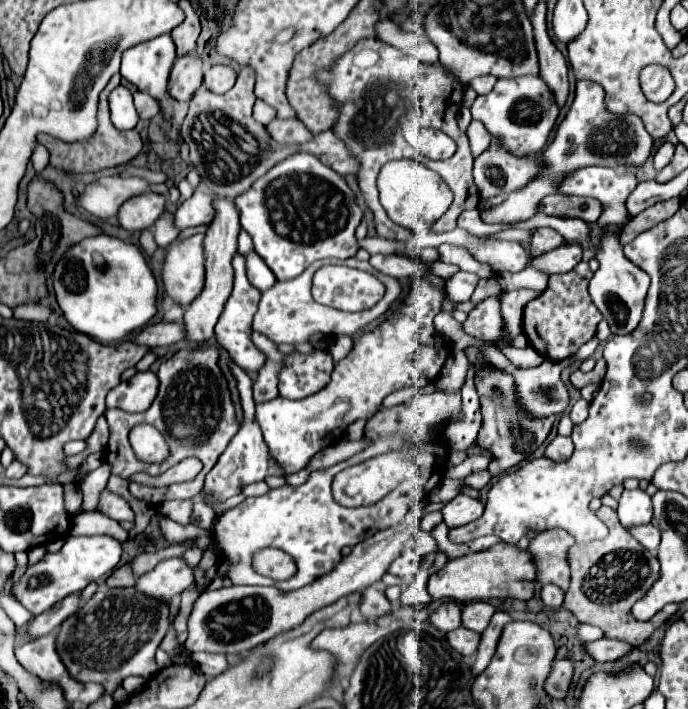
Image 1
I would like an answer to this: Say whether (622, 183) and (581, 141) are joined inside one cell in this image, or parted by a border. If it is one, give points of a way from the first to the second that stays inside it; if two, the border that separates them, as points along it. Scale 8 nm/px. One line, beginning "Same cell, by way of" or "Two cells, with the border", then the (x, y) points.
Two cells, with the border (562, 178), (576, 169), (592, 165), (614, 168), (620, 172), (631, 169)

